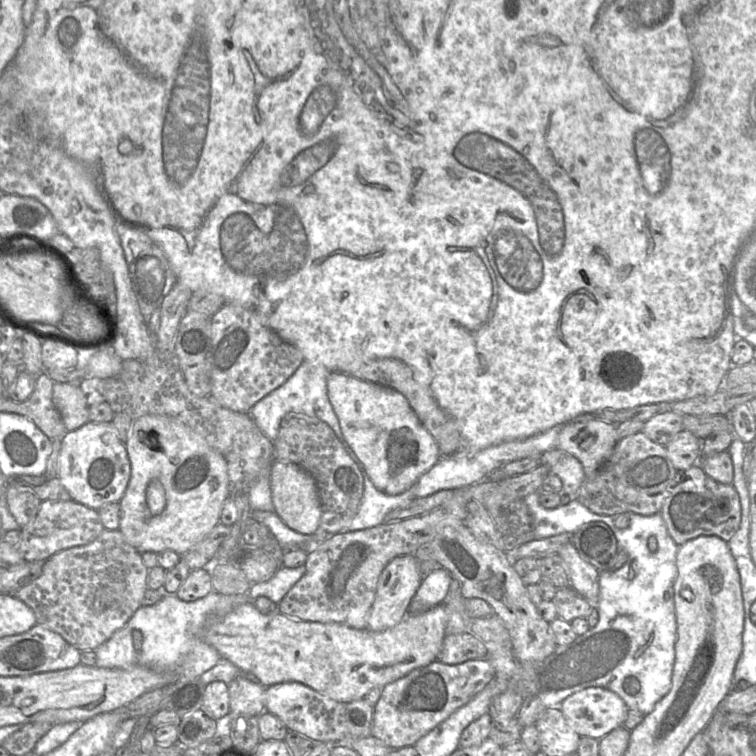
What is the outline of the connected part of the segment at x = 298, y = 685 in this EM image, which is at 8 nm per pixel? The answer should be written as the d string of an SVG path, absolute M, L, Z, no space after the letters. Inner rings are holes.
M290 681L265 688L264 707L288 728L314 742L339 743L347 736L345 704L333 700L301 682Z

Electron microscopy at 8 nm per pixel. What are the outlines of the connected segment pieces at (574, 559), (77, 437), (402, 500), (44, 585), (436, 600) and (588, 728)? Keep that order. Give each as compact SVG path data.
M572 542L563 545L558 555L564 561L572 588L595 605L600 591L597 569L580 557Z
M89 421L76 430L67 431L61 439L58 460L58 478L69 492L72 500L96 510L99 510L107 503L120 501L130 480L131 464L127 449L125 443L120 440L112 422Z
M367 474L367 478L364 478L364 493L358 512L349 525L339 533L359 531L384 523L390 512L405 507L416 499L415 493L416 483L400 494L388 495L374 486Z
M103 529L103 531L101 532L101 534L91 543L88 543L86 545L79 545L79 546L73 546L64 550L61 550L53 555L51 555L48 559L46 559L44 561L44 565L43 565L43 569L42 572L40 574L39 577L37 577L35 580L31 581L30 583L20 587L18 590L14 591L14 592L1 592L1 593L9 593L9 594L13 594L15 597L17 597L18 599L20 599L21 601L23 601L25 604L27 604L34 612L35 616L36 616L36 621L37 623L39 623L40 625L54 631L57 632L58 634L60 634L68 643L70 643L71 645L73 645L74 647L76 647L77 649L79 649L80 651L83 650L94 650L96 647L98 647L99 645L101 645L102 643L104 643L106 640L108 640L117 630L121 629L126 622L130 619L130 617L134 614L134 612L141 607L142 604L142 600L145 594L146 589L148 588L147 585L147 575L148 575L148 568L144 565L142 558L141 558L141 553L139 553L139 551L137 551L133 546L131 546L130 544L128 544L126 542L126 540L124 539L123 534L120 532L119 529L116 530L110 530L110 529Z
M436 569L423 577L410 603L408 613L418 614L442 604L448 595L450 585L451 575L445 569Z
M590 687L570 695L559 709L579 736L598 740L624 726L629 710L616 693L602 687Z

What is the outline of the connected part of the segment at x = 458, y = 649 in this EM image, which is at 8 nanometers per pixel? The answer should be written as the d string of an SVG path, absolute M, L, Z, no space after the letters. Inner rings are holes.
M469 632L449 634L444 637L438 661L445 664L460 664L467 660L487 658L485 644Z

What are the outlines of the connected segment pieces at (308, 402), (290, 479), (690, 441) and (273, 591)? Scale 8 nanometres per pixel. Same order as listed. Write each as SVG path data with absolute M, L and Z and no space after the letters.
M304 360L285 383L252 407L249 411L251 418L269 440L274 441L276 439L280 423L288 413L298 412L325 422L334 431L350 458L356 456L343 436L338 417L328 397L327 376L329 372L319 362Z
M274 461L270 470L270 489L275 513L291 529L302 534L314 534L319 529L321 503L315 479L294 463Z
M687 430L677 433L665 446L673 466L685 471L698 463L702 457L702 441Z
M305 564L297 568L280 566L270 580L251 583L248 596L252 601L257 597L264 596L278 604L305 572Z

